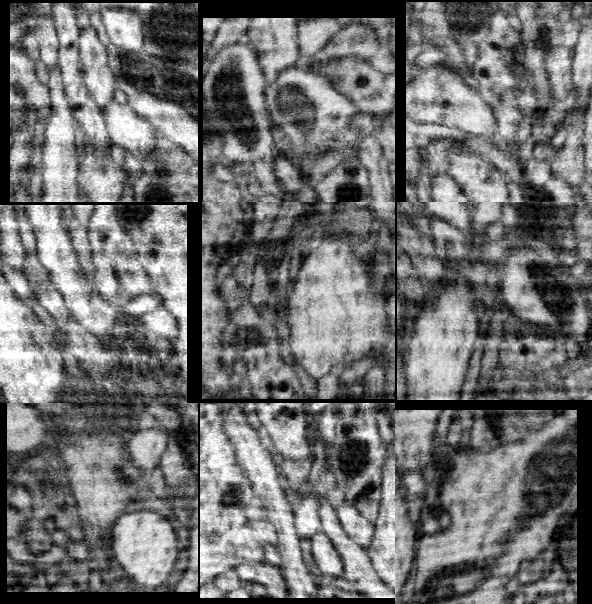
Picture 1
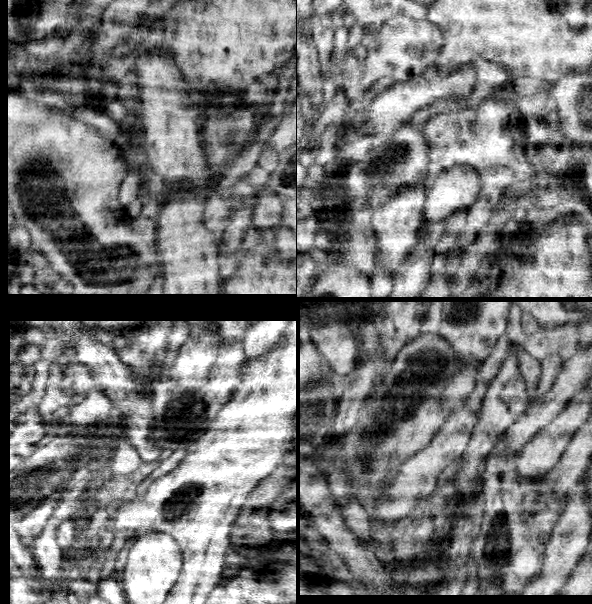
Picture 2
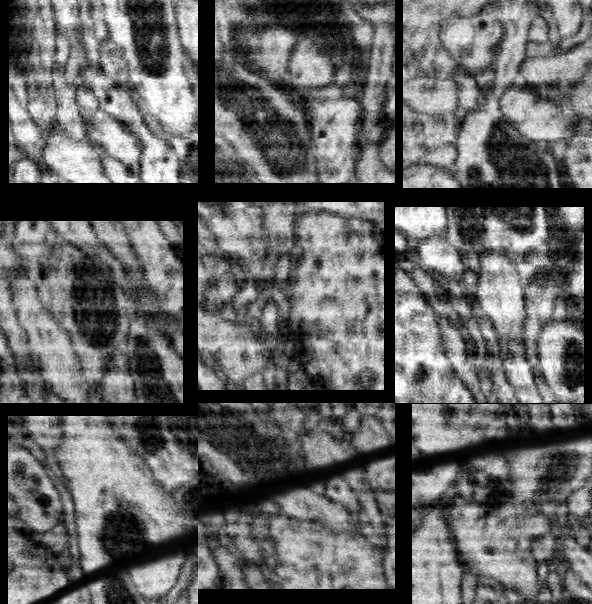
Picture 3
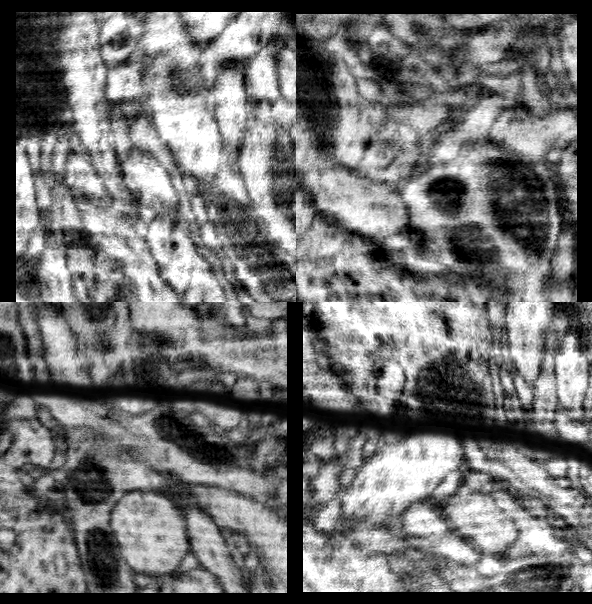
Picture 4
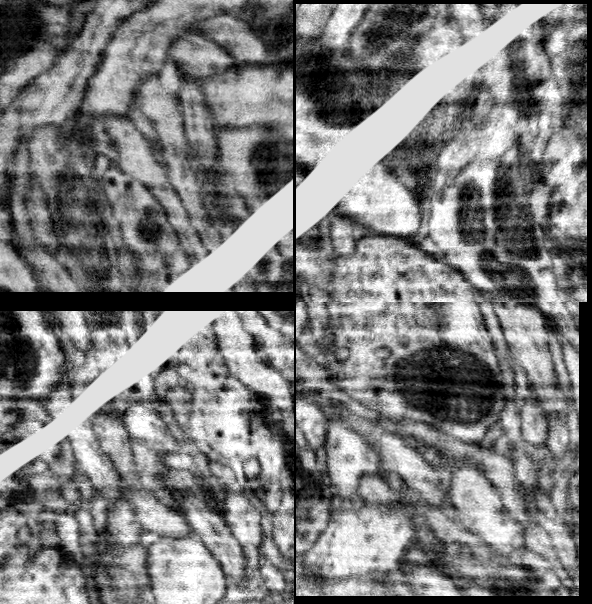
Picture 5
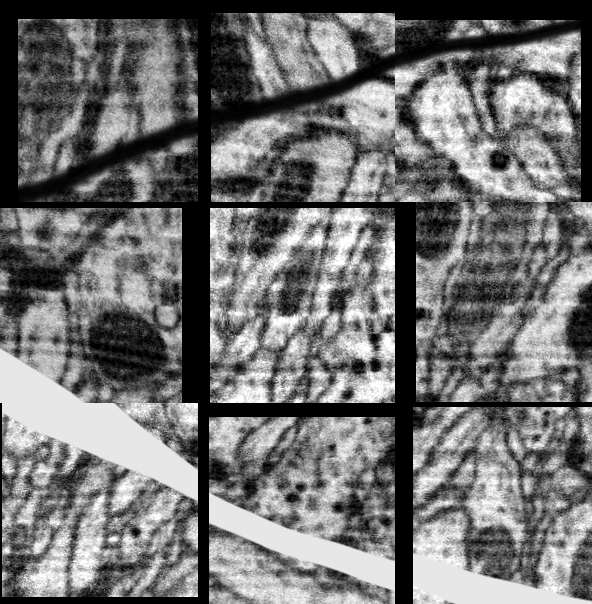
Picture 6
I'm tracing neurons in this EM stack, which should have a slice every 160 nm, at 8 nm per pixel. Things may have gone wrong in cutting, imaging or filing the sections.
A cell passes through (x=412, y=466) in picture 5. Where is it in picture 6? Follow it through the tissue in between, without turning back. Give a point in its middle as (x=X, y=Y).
(x=125, y=487)

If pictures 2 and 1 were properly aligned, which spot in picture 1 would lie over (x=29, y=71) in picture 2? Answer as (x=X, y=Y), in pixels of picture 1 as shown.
(x=568, y=383)

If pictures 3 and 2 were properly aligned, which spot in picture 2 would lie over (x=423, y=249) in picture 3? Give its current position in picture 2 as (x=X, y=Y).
(x=462, y=225)

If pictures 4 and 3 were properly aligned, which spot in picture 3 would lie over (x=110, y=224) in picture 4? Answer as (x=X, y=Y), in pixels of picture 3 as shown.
(x=80, y=229)

